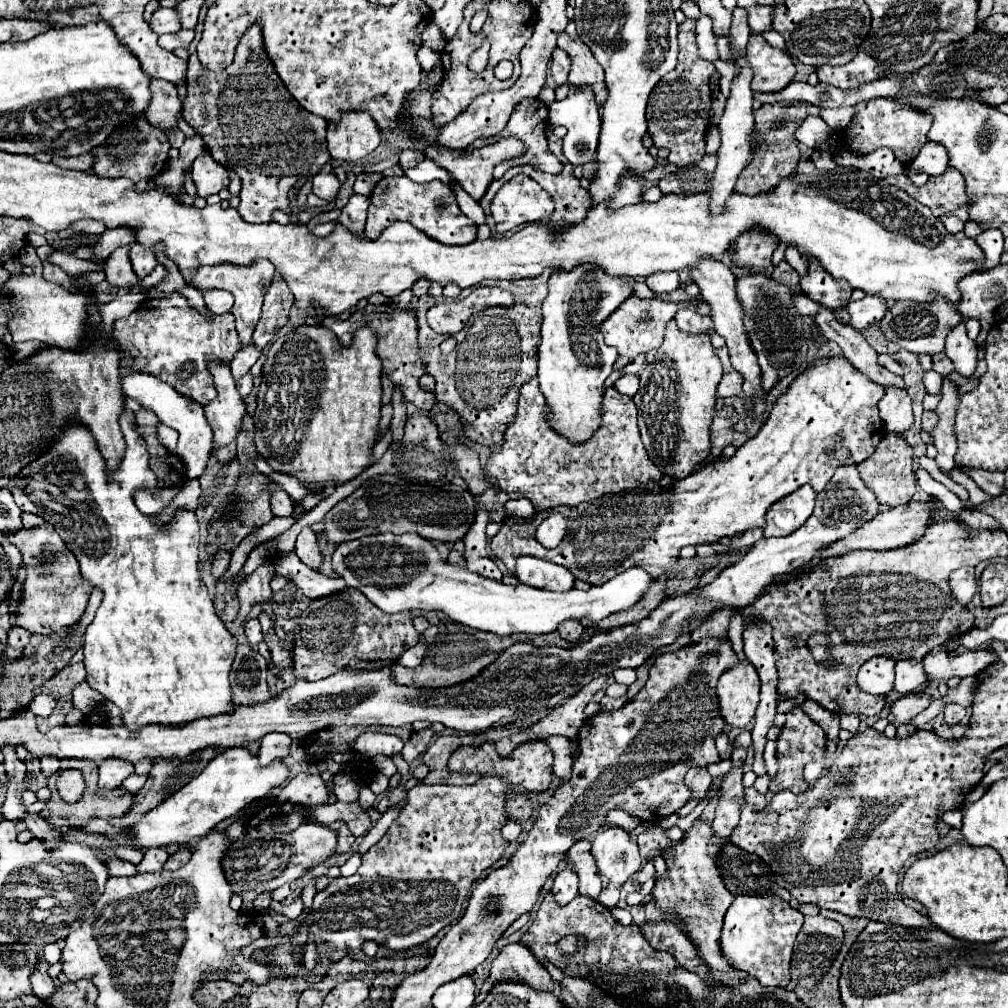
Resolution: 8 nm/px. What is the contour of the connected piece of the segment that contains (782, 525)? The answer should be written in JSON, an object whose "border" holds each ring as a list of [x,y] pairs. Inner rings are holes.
{"border":[[[811,485],[799,487],[795,493],[783,497],[767,511],[765,537],[785,537],[797,531],[811,515],[815,505],[815,491]]]}

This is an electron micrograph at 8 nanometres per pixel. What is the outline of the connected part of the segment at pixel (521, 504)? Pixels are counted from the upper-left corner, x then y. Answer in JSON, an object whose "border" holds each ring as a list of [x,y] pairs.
{"border":[[[527,499],[507,501],[505,509],[507,509],[507,515],[513,515],[513,517],[531,517],[531,515],[535,515],[535,507]]]}

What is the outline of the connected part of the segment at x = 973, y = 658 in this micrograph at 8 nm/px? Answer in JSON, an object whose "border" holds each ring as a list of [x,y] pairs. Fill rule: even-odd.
{"border":[[[939,647],[927,653],[927,657],[923,659],[923,665],[929,679],[947,681],[951,677],[977,675],[979,671],[983,671],[987,665],[993,665],[995,661],[999,661],[999,657],[995,657],[995,653],[991,653],[989,649],[963,651],[953,655],[945,651],[945,647]]]}

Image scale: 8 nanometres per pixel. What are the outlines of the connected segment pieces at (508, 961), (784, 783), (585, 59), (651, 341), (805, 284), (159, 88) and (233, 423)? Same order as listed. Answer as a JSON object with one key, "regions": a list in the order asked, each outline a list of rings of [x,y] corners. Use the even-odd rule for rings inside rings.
{"regions":[[[[519,943],[507,945],[495,957],[491,965],[491,975],[483,983],[479,995],[475,997],[475,1005],[479,1005],[479,1001],[483,1001],[483,997],[487,997],[487,993],[499,981],[523,981],[539,991],[553,991],[555,987],[547,969],[543,969],[543,965],[533,957],[533,953]]],[[[793,709],[787,713],[787,723],[781,729],[781,735],[777,739],[777,761],[779,761],[779,769],[777,769],[777,777],[771,779],[769,789],[773,793],[779,791],[793,791],[793,793],[803,793],[809,785],[803,779],[803,769],[807,763],[817,761],[823,757],[825,753],[825,745],[827,745],[827,737],[823,733],[823,729],[819,725],[815,725],[815,721],[811,721],[801,709]]],[[[567,33],[559,35],[559,49],[563,49],[573,59],[573,67],[569,73],[569,85],[571,87],[589,87],[595,95],[595,103],[603,105],[607,99],[607,87],[603,77],[603,67],[595,61],[589,47],[583,41],[571,41]]],[[[631,295],[627,301],[623,301],[623,305],[619,305],[619,309],[615,309],[615,313],[611,313],[611,317],[607,317],[607,321],[603,321],[601,329],[605,343],[615,347],[619,355],[627,359],[635,359],[639,353],[649,353],[663,343],[667,321],[687,305],[689,301],[665,302],[659,299],[639,299],[637,295]]],[[[809,261],[809,271],[805,277],[801,277],[799,285],[801,285],[803,295],[821,303],[827,309],[839,309],[847,305],[853,291],[851,285],[847,285],[847,281],[839,281],[831,277],[819,265],[819,261]]],[[[163,79],[151,81],[151,105],[147,109],[147,121],[151,121],[157,129],[171,133],[177,127],[181,117],[181,99],[177,95],[175,83],[167,83]]],[[[207,361],[207,369],[211,369],[217,397],[204,407],[204,413],[213,427],[215,445],[221,447],[235,441],[245,415],[245,401],[235,389],[235,379],[229,365],[223,365],[221,361]]]]}

